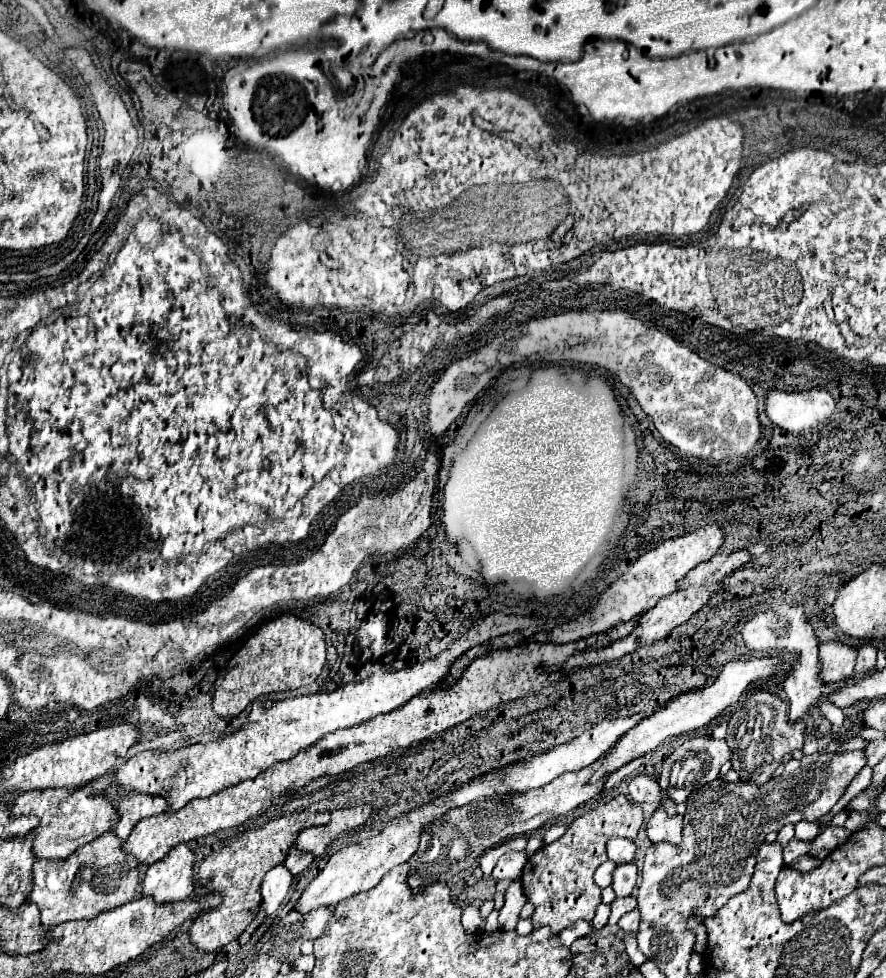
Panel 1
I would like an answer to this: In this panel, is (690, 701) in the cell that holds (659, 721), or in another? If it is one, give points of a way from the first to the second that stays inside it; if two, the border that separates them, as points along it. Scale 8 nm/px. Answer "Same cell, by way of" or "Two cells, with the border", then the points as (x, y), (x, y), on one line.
Same cell, by way of (691, 703)

